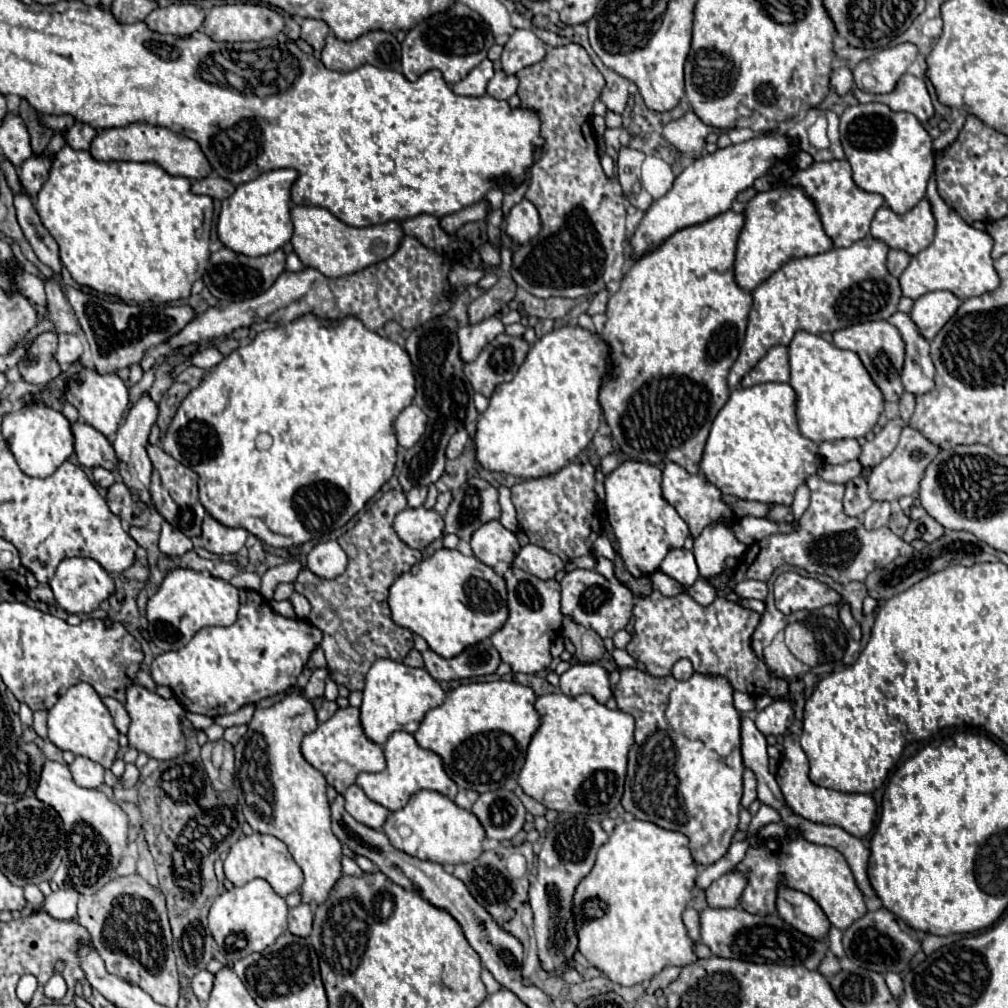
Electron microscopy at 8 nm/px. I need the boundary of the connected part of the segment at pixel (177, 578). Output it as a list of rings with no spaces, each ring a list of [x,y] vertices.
[[[189,568],[169,570],[159,590],[147,602],[147,634],[163,652],[179,650],[205,626],[231,626],[237,620],[239,594],[237,588],[221,578],[213,578]]]

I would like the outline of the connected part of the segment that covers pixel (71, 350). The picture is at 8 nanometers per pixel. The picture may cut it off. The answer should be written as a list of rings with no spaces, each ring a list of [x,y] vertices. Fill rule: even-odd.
[[[59,334],[59,346],[55,352],[55,360],[67,368],[71,362],[75,362],[83,352],[83,344],[75,334]]]

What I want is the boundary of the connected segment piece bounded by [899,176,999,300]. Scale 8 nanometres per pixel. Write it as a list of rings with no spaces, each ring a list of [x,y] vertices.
[[[935,176],[927,184],[927,200],[931,204],[931,210],[933,210],[933,216],[937,222],[935,240],[931,246],[927,246],[917,256],[913,256],[909,266],[901,274],[899,284],[901,284],[903,296],[917,300],[919,296],[923,296],[927,292],[949,290],[959,300],[967,300],[971,296],[981,296],[981,294],[993,292],[999,286],[999,276],[997,276],[997,272],[993,268],[993,260],[991,260],[991,248],[993,248],[991,236],[987,232],[977,230],[977,228],[969,226],[967,222],[963,222],[963,218],[941,200],[941,196],[937,194]]]

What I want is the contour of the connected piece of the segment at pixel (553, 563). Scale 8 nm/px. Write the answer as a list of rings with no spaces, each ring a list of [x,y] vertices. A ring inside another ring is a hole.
[[[527,544],[515,556],[515,566],[519,566],[521,570],[525,570],[529,574],[535,574],[537,578],[551,580],[551,578],[555,578],[557,572],[561,572],[565,568],[565,562],[557,554],[551,554],[551,552],[543,550],[541,546]]]

